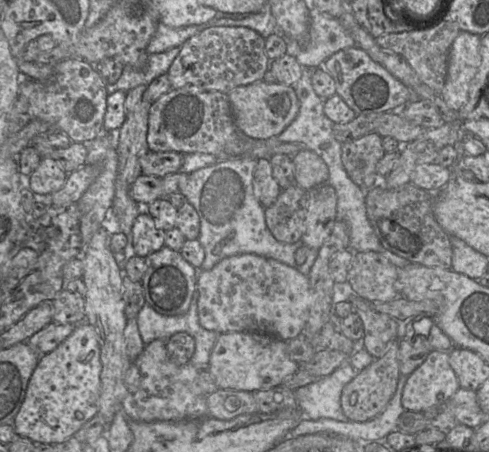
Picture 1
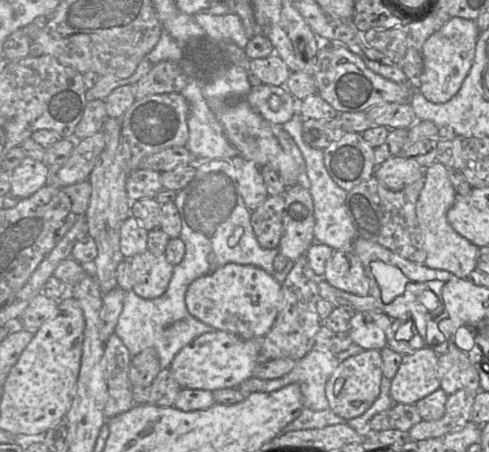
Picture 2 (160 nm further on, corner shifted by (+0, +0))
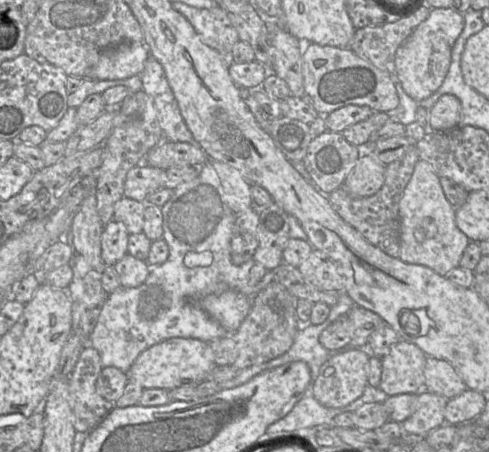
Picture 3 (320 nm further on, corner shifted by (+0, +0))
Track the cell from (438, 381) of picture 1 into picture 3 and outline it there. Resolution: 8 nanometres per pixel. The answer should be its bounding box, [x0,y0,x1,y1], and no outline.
[379,340,426,396]

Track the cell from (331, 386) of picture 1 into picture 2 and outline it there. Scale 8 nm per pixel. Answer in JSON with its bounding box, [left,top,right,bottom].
[263,347,339,410]

